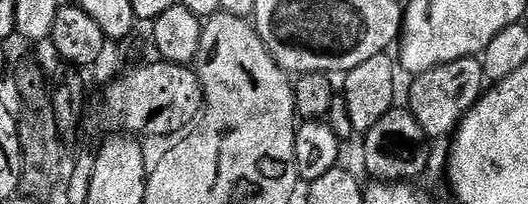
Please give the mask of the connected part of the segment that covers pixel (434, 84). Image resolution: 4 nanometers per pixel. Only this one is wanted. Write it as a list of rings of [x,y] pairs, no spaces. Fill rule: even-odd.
[[[478,56],[452,60],[417,75],[411,82],[414,83],[410,86],[408,109],[412,116],[416,116],[416,124],[424,128],[427,138],[431,140],[449,139],[484,93],[482,60]]]

